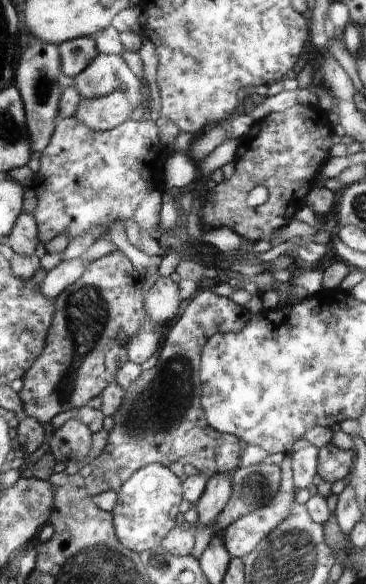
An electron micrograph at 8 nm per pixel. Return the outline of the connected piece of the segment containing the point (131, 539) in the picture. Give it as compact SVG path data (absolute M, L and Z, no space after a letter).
M160 464L144 466L117 493L117 505L111 513L115 515L117 537L133 551L152 550L172 533L177 523L181 505L181 481L167 467Z

